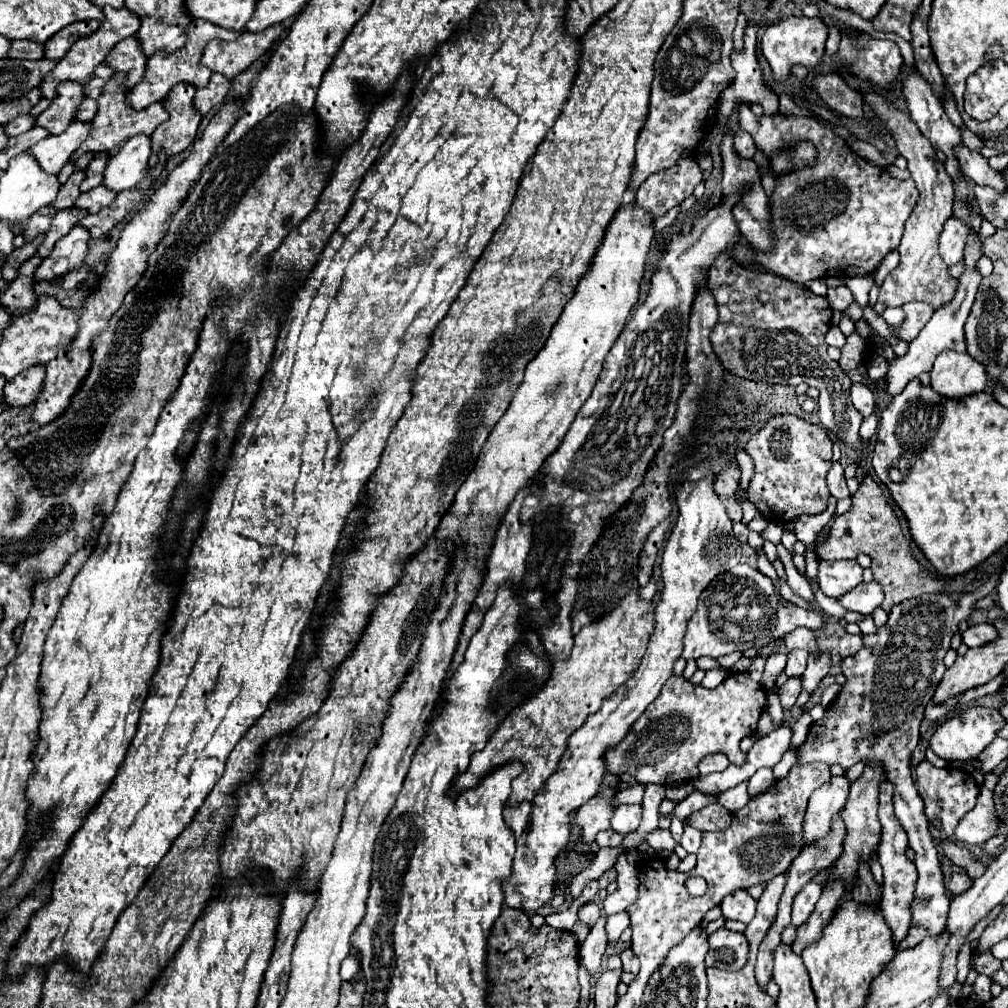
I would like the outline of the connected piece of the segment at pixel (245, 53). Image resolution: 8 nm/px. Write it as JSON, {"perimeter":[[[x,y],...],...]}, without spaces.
{"perimeter":[[[272,25],[260,33],[244,31],[244,35],[234,41],[210,41],[204,47],[200,63],[214,73],[222,73],[228,79],[234,79],[262,53],[266,53],[280,33],[282,25]]]}

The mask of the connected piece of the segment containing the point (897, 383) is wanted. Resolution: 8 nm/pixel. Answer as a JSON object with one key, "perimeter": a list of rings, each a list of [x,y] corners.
{"perimeter":[[[970,231],[968,235],[968,245],[966,245],[966,253],[964,253],[964,263],[966,263],[966,271],[964,275],[960,277],[960,287],[958,287],[958,295],[954,299],[954,303],[948,303],[946,307],[940,307],[932,319],[926,323],[926,327],[920,331],[920,335],[910,343],[908,347],[908,353],[902,355],[902,357],[894,357],[890,361],[890,367],[888,367],[888,373],[886,373],[886,395],[894,397],[894,395],[900,395],[904,391],[904,387],[908,385],[908,381],[916,379],[920,373],[924,371],[930,371],[932,365],[934,365],[934,359],[936,355],[940,355],[942,351],[948,351],[948,349],[954,349],[954,351],[966,351],[966,345],[964,345],[964,323],[966,323],[966,317],[970,315],[970,307],[974,303],[974,295],[976,295],[976,289],[978,289],[978,283],[980,283],[980,273],[976,271],[976,261],[982,257],[980,253],[980,237],[974,235]]]}

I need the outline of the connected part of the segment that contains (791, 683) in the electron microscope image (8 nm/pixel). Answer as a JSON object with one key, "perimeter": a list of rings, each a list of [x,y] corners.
{"perimeter":[[[788,677],[788,681],[780,689],[780,703],[782,703],[784,709],[790,709],[796,703],[796,699],[798,699],[798,695],[802,691],[800,683],[802,683],[800,677]]]}

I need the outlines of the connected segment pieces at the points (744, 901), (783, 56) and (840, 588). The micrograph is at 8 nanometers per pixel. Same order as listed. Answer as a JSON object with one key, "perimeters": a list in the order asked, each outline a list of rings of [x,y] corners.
{"perimeters":[[[[734,891],[734,895],[726,895],[720,909],[726,919],[738,919],[748,925],[756,913],[756,901],[748,895],[748,891]]],[[[784,17],[780,19],[778,23],[770,25],[764,35],[762,35],[762,55],[768,59],[772,71],[774,71],[774,79],[776,81],[784,81],[790,73],[790,67],[794,63],[800,63],[804,67],[814,67],[818,65],[818,61],[822,59],[824,55],[824,43],[826,43],[826,37],[828,37],[828,29],[822,21],[822,17]]],[[[820,561],[820,589],[828,597],[842,597],[862,583],[862,567],[858,561]]]]}

